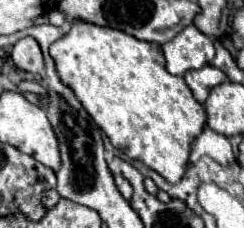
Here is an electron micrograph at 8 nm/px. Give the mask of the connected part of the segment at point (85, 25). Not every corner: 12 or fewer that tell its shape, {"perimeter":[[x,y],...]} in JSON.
{"perimeter":[[73,22],[51,56],[111,144],[181,182],[205,108],[159,44]]}

